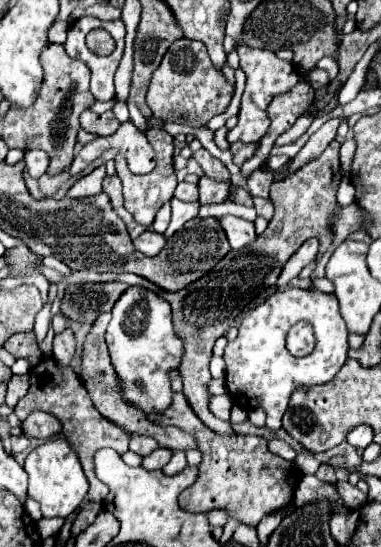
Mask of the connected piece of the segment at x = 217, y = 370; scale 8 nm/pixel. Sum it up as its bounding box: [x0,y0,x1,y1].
[209,357,226,378]

